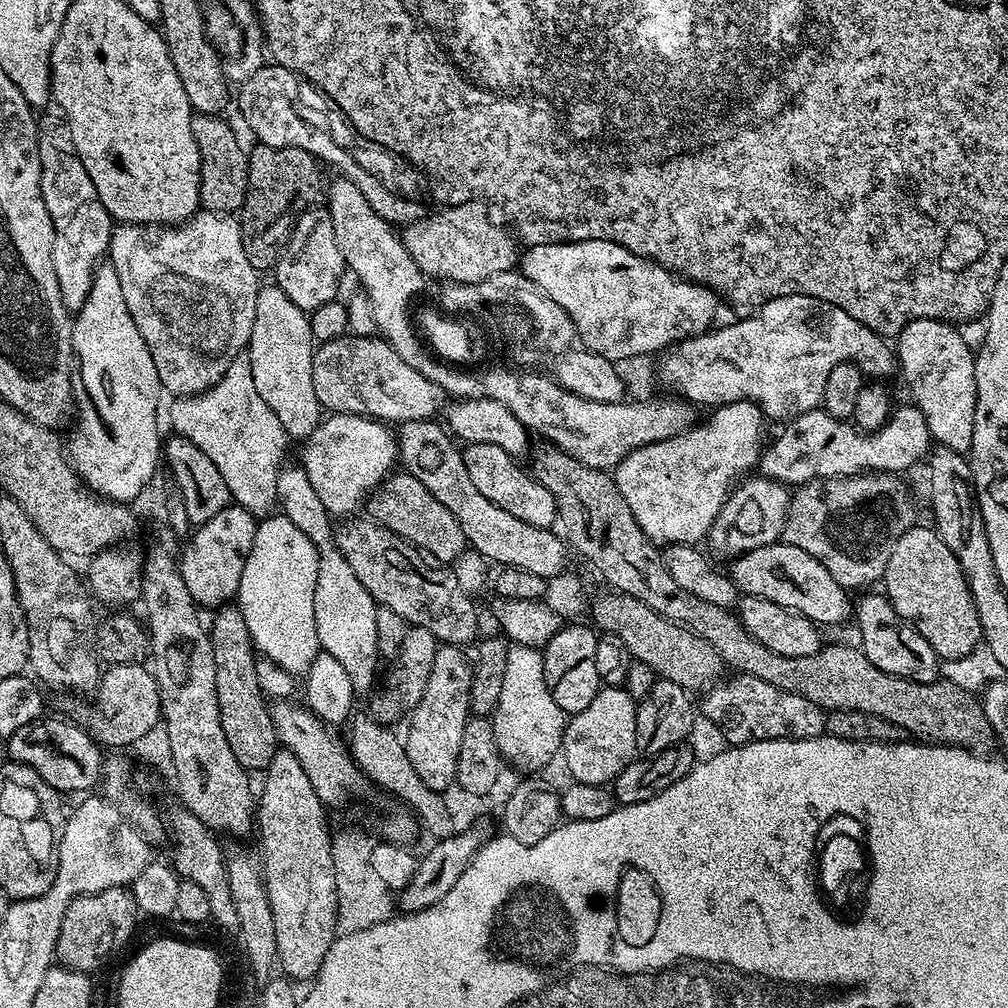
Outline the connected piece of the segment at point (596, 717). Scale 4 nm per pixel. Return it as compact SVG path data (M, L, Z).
M604 686L586 710L575 713L565 723L562 758L575 783L611 785L629 762L637 759L636 705L623 686Z

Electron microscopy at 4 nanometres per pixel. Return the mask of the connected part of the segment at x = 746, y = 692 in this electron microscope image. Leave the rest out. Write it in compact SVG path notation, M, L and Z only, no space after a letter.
M736 674L729 684L725 682L717 683L709 687L703 693L704 701L699 701L698 708L704 711L704 716L713 724L720 728L722 735L728 739L727 743L732 746L758 742L759 740L805 740L815 736L825 735L825 715L823 708L815 705L814 702L807 701L806 698L798 694L788 693L780 690L777 686L770 686L767 682L762 682L759 678Z

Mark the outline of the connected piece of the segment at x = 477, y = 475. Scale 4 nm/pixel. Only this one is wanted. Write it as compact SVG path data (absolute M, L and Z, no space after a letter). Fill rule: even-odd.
M469 444L463 449L466 470L474 486L485 498L490 498L494 506L502 506L502 510L514 514L514 518L522 518L522 522L530 522L530 526L539 528L552 528L557 523L556 503L554 494L546 490L527 471L519 468L517 461L502 450L502 446L490 446L489 444Z

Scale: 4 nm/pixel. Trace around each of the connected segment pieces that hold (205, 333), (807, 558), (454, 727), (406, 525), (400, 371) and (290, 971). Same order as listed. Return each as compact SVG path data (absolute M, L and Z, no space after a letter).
M197 211L195 216L175 226L157 226L154 224L122 224L117 223L112 229L112 237L108 243L107 259L118 270L118 282L122 282L122 294L126 297L126 306L130 310L130 318L134 318L134 326L138 326L138 334L142 334L142 342L150 350L154 358L154 370L158 370L161 389L165 393L173 392L173 397L196 396L214 386L230 370L230 362L248 347L251 326L254 324L255 299L261 288L261 281L256 281L258 270L250 266L250 258L246 258L246 250L242 246L242 230L239 219L227 212Z
M783 542L767 544L735 557L731 564L732 581L744 596L766 598L766 602L774 602L786 610L802 614L818 626L840 624L847 616L849 619L853 615L853 601L848 601L849 589L834 582L834 574L830 574L818 558L806 554L806 550L798 550L798 546Z
M440 644L434 654L434 667L430 670L430 678L426 682L426 690L416 707L411 709L412 721L408 724L408 736L403 737L406 754L414 770L421 776L422 782L430 790L444 793L446 789L456 784L458 770L458 749L462 746L462 730L466 730L466 722L470 715L470 682L472 681L473 661L463 647L455 644Z
M400 470L389 475L369 495L366 512L377 524L398 534L407 544L413 544L441 565L451 565L466 551L466 541L462 526L458 526L458 518L454 518L454 514L450 514L450 510L446 510L446 506L442 506L442 502L438 502L438 498L434 498L434 494L430 494L430 490L426 490L426 486L422 486L422 482L418 482L418 478L409 472Z
M339 336L333 340L323 341L313 354L313 384L314 392L321 409L329 413L348 412L352 416L367 416L381 422L391 422L399 426L411 420L431 420L436 411L445 403L446 397L430 378L422 378L414 366L402 362L398 354L384 339L370 336Z
M277 750L270 766L263 769L264 789L259 789L254 824L260 828L258 859L264 873L264 889L274 914L274 938L278 942L278 968L293 982L311 982L320 972L333 940L338 935L334 863L331 854L333 833L324 817L326 805L314 794L302 762L287 750Z

